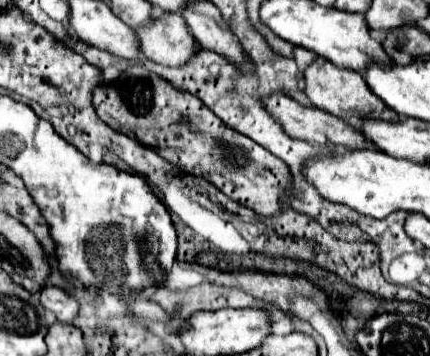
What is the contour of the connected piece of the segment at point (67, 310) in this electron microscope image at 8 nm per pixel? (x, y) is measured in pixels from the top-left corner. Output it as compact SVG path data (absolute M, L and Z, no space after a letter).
M49 285L45 291L41 291L41 305L53 311L61 323L73 323L79 313L79 301L75 295L55 285Z

